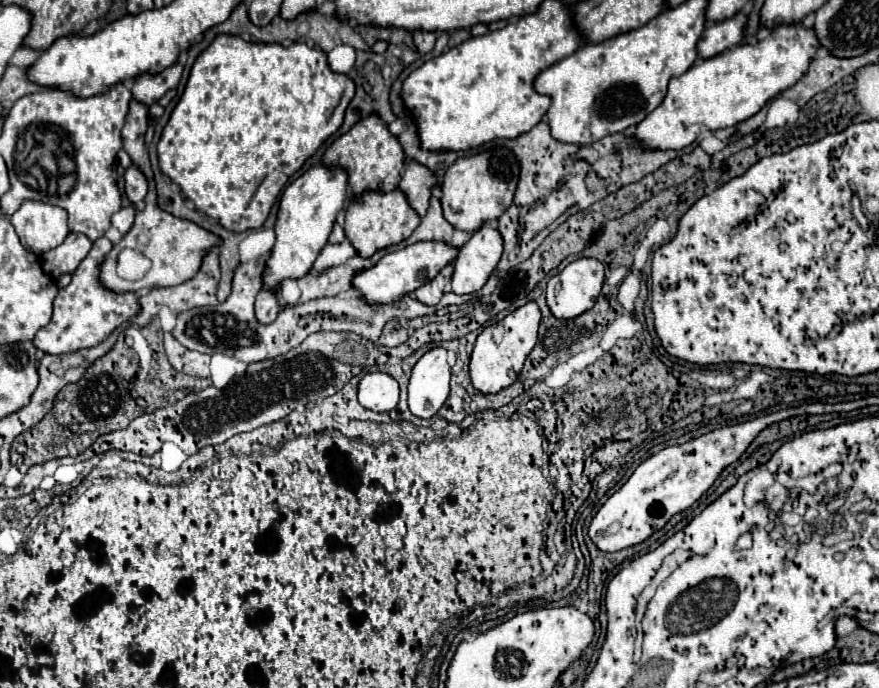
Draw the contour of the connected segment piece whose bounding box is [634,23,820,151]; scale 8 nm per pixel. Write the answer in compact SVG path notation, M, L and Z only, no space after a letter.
M792 23L792 25L778 25L772 29L772 33L764 39L758 41L756 45L736 45L730 47L728 51L710 57L710 59L698 59L684 75L670 79L668 93L662 101L660 107L656 107L636 129L634 137L642 143L646 149L682 149L690 143L694 143L704 129L716 131L724 127L732 127L740 121L746 121L748 117L756 115L772 97L776 99L782 91L792 87L806 71L810 65L810 59L814 53L820 49L818 37L814 35L814 27L804 27L802 23Z

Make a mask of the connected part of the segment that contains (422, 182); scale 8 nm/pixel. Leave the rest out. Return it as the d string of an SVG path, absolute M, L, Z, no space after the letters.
M414 159L406 161L406 171L400 181L400 189L406 193L412 209L424 217L430 205L432 189L438 185L438 179L434 171L428 167L422 167L422 163L414 163Z

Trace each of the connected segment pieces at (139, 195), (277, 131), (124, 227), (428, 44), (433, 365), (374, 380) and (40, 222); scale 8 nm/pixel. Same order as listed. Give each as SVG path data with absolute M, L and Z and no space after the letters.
M136 165L128 167L124 173L124 193L126 193L128 201L134 205L138 205L148 193L146 177L140 173L140 169Z
M224 33L216 35L214 41L196 57L196 61L194 61L194 65L190 69L188 83L184 87L184 93L182 93L178 105L174 107L174 111L172 111L164 131L162 131L162 137L158 141L160 171L164 175L168 175L172 179L172 183L176 183L182 189L184 197L190 199L198 211L202 211L208 217L216 219L228 231L242 233L242 231L248 231L248 229L258 229L258 227L264 225L272 205L278 199L278 193L284 189L288 179L302 167L302 163L310 155L314 155L314 151L334 131L338 131L338 127L342 125L342 119L344 119L344 111L346 111L346 107L348 107L352 97L354 97L354 83L352 83L352 79L348 75L340 75L340 73L330 71L328 61L326 61L326 53L320 51L320 49L312 49L312 47L308 47L302 41L292 43L290 47L282 47L278 43L272 43L272 45L268 45L268 43L246 43L238 35L224 35Z
M120 209L118 213L112 215L112 225L124 235L134 223L134 213L130 213L130 209Z
M416 31L414 33L414 45L416 45L418 53L422 53L422 55L434 47L434 41L436 41L434 33L428 33L428 31Z
M432 347L412 367L408 381L408 407L412 415L430 419L450 391L450 365L444 347Z
M366 373L358 383L358 403L370 411L392 411L398 405L398 383L388 373Z
M28 199L8 219L16 229L20 243L36 255L58 247L70 233L66 211L50 203L38 203Z

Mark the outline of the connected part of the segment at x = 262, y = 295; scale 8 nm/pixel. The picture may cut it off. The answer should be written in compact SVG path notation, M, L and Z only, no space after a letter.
M260 289L258 297L256 297L256 319L260 323L272 323L278 315L278 301L272 289Z

